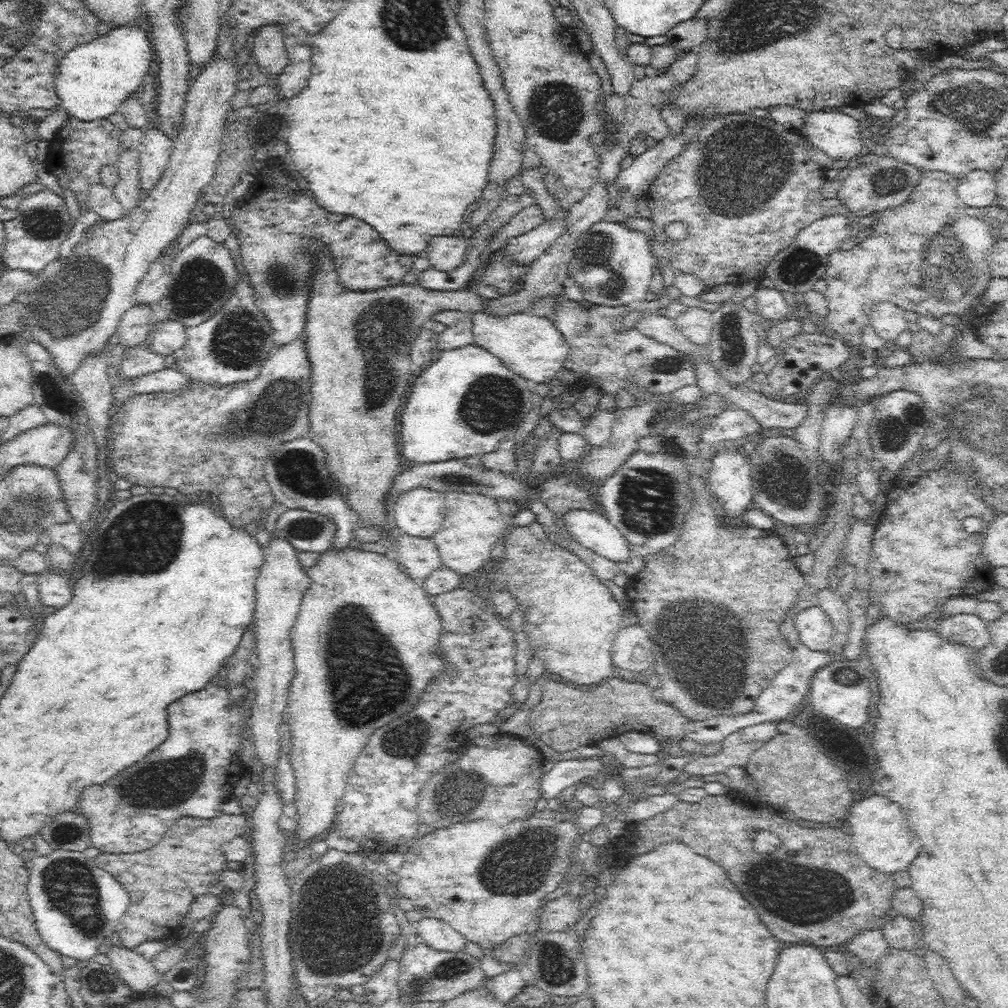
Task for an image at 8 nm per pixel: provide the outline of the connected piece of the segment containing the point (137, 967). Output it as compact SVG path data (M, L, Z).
M111 945L104 951L110 960L109 964L116 969L120 978L128 984L134 994L147 992L161 981L162 976L152 961L148 962L134 948Z

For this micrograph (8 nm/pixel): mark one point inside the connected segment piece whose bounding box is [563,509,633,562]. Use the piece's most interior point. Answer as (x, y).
(590, 528)

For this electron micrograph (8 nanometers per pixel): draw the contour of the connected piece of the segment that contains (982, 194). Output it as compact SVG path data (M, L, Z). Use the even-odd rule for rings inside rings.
M972 170L956 187L960 199L968 206L990 206L997 197L995 174L986 170Z

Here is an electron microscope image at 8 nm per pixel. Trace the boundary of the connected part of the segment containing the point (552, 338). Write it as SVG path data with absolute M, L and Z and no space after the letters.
M529 311L508 316L473 312L470 318L473 343L497 356L514 374L519 374L532 384L549 383L562 370L570 347L547 317Z

